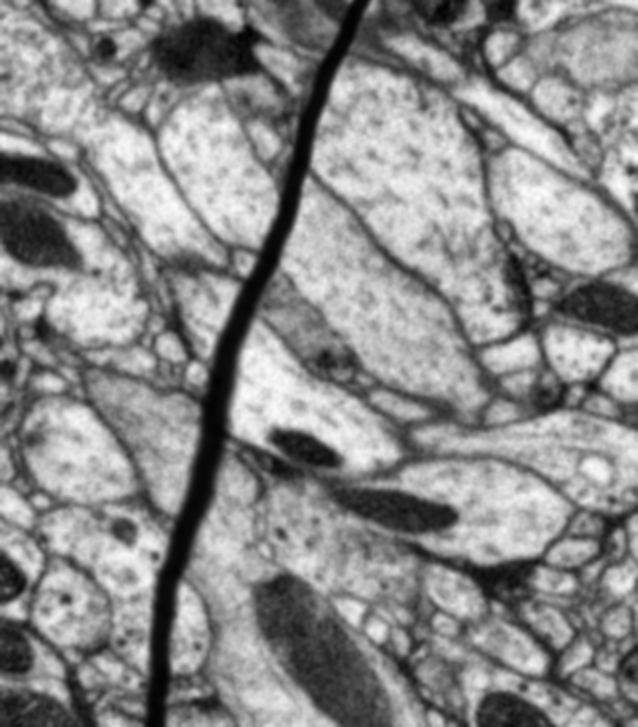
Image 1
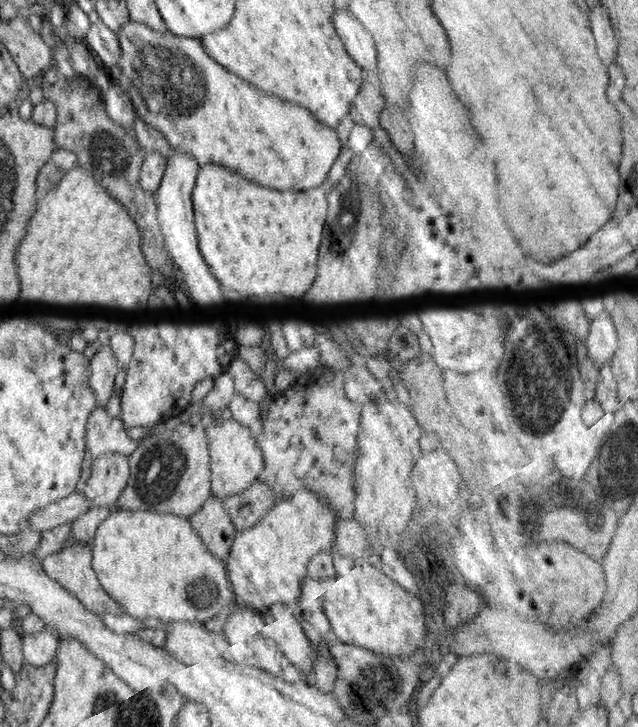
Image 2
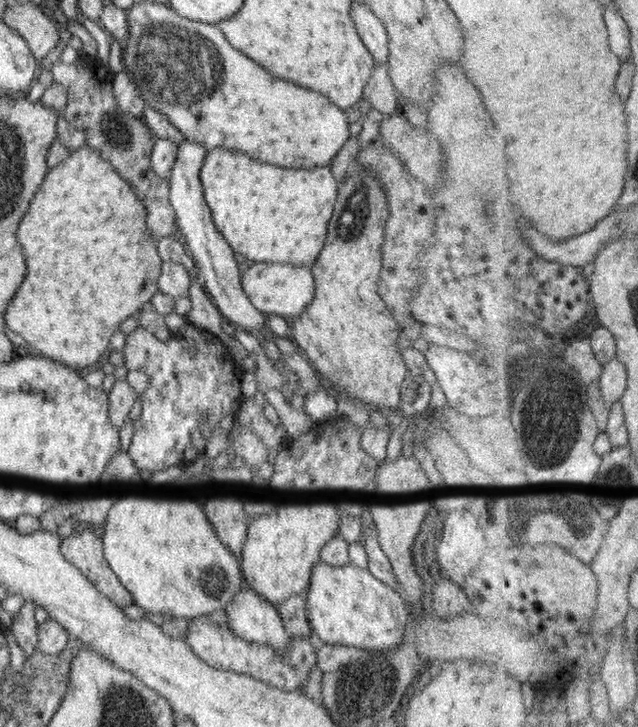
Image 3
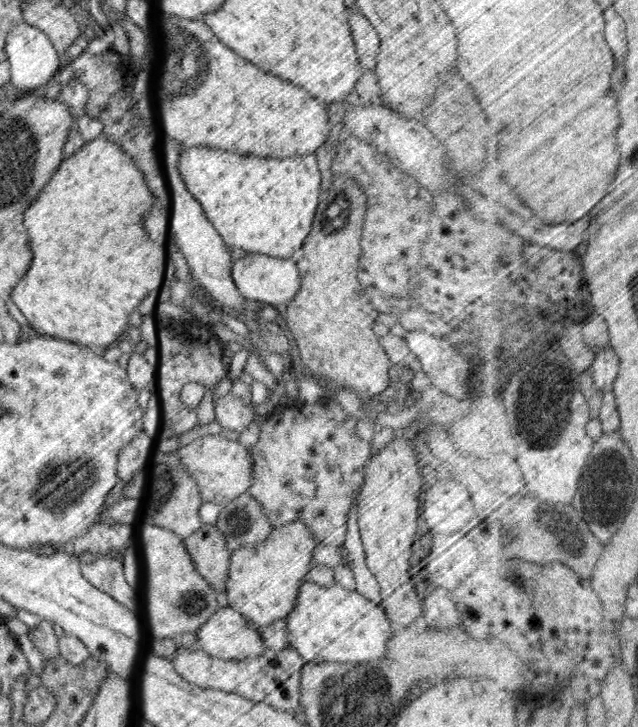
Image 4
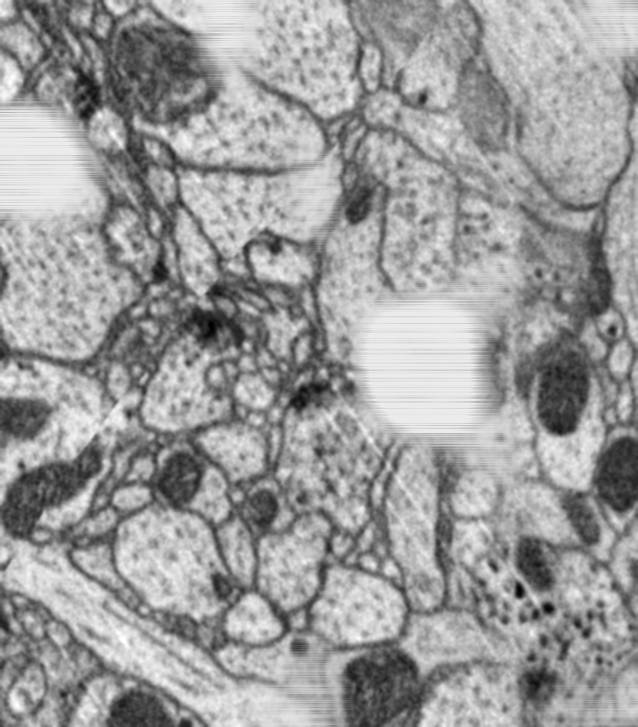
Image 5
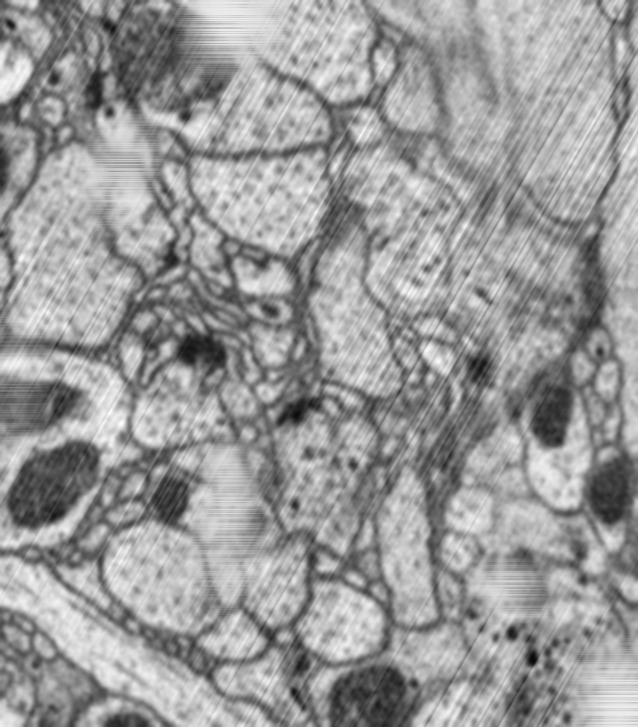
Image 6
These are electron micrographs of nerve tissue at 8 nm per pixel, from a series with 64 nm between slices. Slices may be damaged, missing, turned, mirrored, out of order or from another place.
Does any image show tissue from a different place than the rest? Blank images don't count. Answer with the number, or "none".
1

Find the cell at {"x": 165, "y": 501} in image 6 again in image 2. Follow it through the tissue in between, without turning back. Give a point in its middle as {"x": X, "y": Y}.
{"x": 168, "y": 472}

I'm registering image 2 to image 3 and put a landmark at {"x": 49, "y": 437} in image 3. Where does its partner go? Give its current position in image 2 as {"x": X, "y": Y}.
{"x": 37, "y": 402}

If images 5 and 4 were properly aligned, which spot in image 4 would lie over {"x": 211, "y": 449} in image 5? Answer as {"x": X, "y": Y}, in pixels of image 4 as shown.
{"x": 184, "y": 465}

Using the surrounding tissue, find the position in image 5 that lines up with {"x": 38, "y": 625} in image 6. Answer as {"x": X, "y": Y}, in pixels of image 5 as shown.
{"x": 49, "y": 609}

